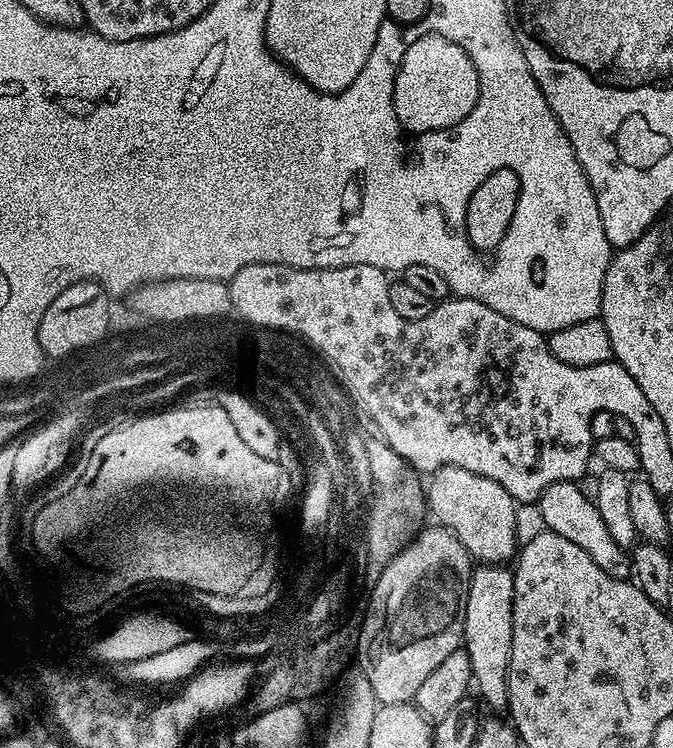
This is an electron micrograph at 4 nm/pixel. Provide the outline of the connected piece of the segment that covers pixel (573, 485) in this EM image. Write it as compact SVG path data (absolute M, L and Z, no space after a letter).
M568 478L554 482L554 486L540 495L538 503L547 531L567 538L574 542L574 546L582 546L582 550L586 550L586 554L590 554L590 558L594 558L594 562L598 562L598 566L606 570L606 574L619 580L627 580L632 576L631 555L610 536L606 522L602 522L602 514L598 514L596 509L596 501L586 498L576 482Z

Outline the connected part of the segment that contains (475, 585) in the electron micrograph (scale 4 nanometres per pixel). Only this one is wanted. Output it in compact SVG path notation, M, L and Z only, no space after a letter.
M481 563L473 567L470 578L470 594L466 602L466 622L464 623L463 651L467 652L472 666L475 687L480 687L479 699L492 708L508 707L508 671L510 670L510 650L514 642L514 578L513 569L501 564Z

